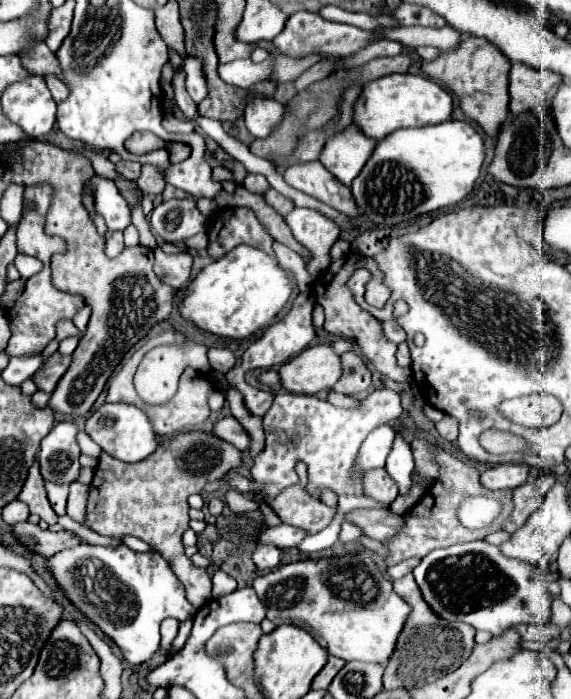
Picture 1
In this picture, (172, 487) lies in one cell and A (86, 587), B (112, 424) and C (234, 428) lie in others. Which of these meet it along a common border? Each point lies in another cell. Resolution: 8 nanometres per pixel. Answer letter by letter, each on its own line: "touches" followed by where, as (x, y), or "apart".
A: touches (176, 577)
B: touches (131, 462)
C: touches (225, 441)

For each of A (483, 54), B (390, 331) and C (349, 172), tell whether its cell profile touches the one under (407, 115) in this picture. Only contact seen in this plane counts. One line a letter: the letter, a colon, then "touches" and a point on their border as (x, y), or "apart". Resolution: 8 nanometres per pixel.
A: touches (438, 83)
B: apart
C: touches (363, 133)

